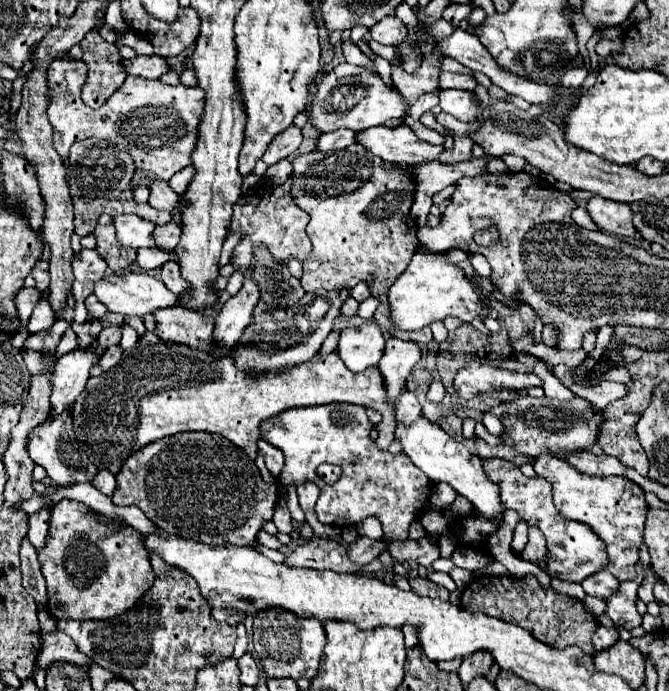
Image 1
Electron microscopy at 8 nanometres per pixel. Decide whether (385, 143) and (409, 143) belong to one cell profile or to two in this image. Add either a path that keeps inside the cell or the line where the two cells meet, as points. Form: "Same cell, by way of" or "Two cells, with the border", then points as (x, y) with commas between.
Same cell, by way of (398, 143)

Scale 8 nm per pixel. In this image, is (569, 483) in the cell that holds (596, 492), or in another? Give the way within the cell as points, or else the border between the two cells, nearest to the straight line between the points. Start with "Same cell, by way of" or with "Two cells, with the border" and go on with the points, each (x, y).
Same cell, by way of (584, 484)

